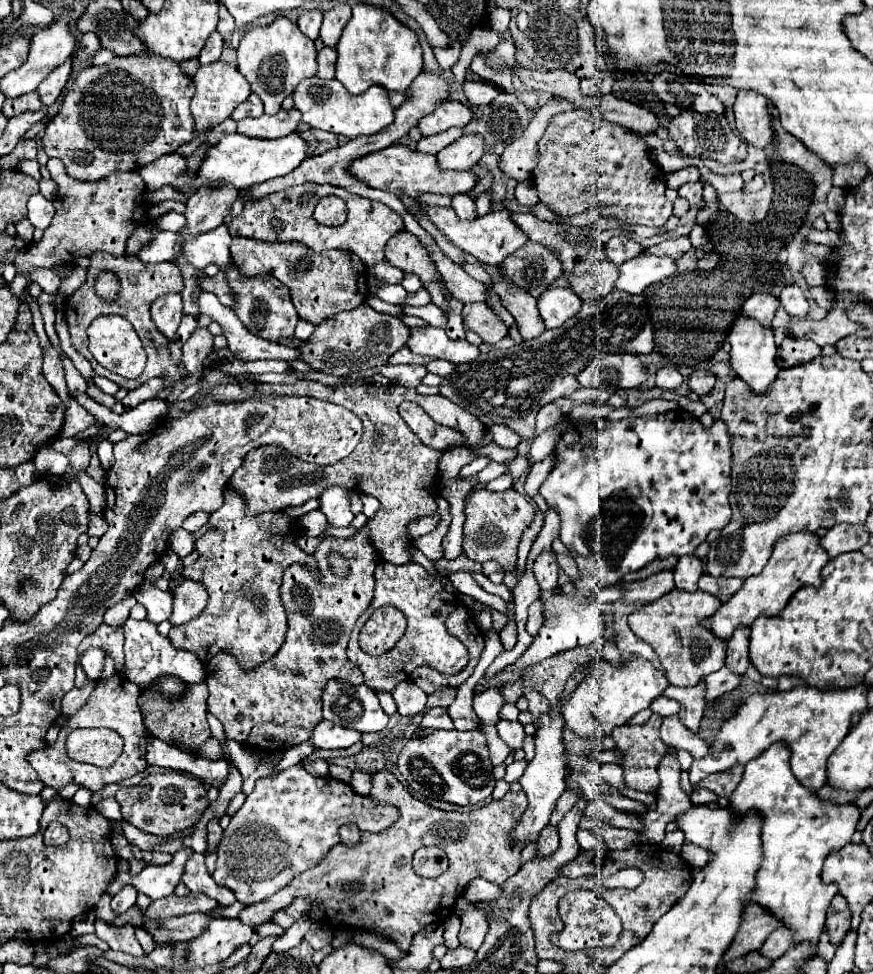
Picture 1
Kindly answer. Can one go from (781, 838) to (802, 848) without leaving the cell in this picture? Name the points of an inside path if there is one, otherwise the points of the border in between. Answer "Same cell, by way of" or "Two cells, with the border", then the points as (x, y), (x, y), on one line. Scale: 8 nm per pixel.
Same cell, by way of (791, 844)

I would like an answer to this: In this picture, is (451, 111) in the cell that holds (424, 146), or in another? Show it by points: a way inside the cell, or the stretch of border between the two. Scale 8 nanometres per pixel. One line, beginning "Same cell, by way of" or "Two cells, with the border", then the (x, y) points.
Two cells, with the border (423, 137), (430, 137), (431, 135), (436, 135), (437, 133), (448, 131), (453, 127), (462, 128)

